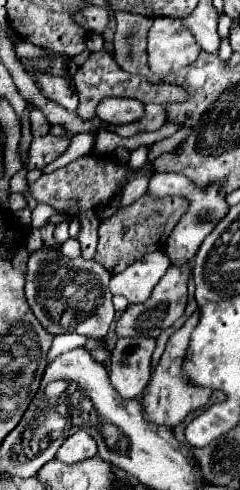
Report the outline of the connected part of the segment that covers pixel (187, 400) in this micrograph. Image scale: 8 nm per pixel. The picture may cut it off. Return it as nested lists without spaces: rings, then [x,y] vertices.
[[[195,312],[183,328],[175,330],[175,334],[169,338],[167,346],[165,346],[165,352],[159,360],[157,366],[153,366],[151,370],[151,380],[147,384],[147,388],[143,390],[141,398],[139,398],[139,404],[143,406],[143,418],[147,422],[153,422],[157,426],[165,426],[169,430],[173,430],[177,424],[181,424],[189,412],[195,412],[197,408],[201,408],[209,396],[211,396],[211,390],[209,388],[197,388],[193,384],[189,384],[187,380],[183,380],[181,376],[181,364],[183,364],[183,356],[187,352],[187,346],[189,346],[189,338],[191,338],[191,332],[193,328],[199,324],[199,312]]]

